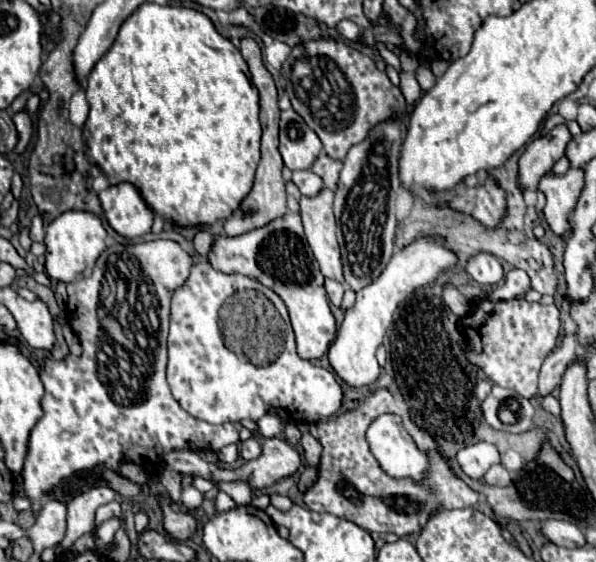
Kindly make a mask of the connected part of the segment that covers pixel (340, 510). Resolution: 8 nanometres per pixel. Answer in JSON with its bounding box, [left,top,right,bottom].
[303,389,479,537]

